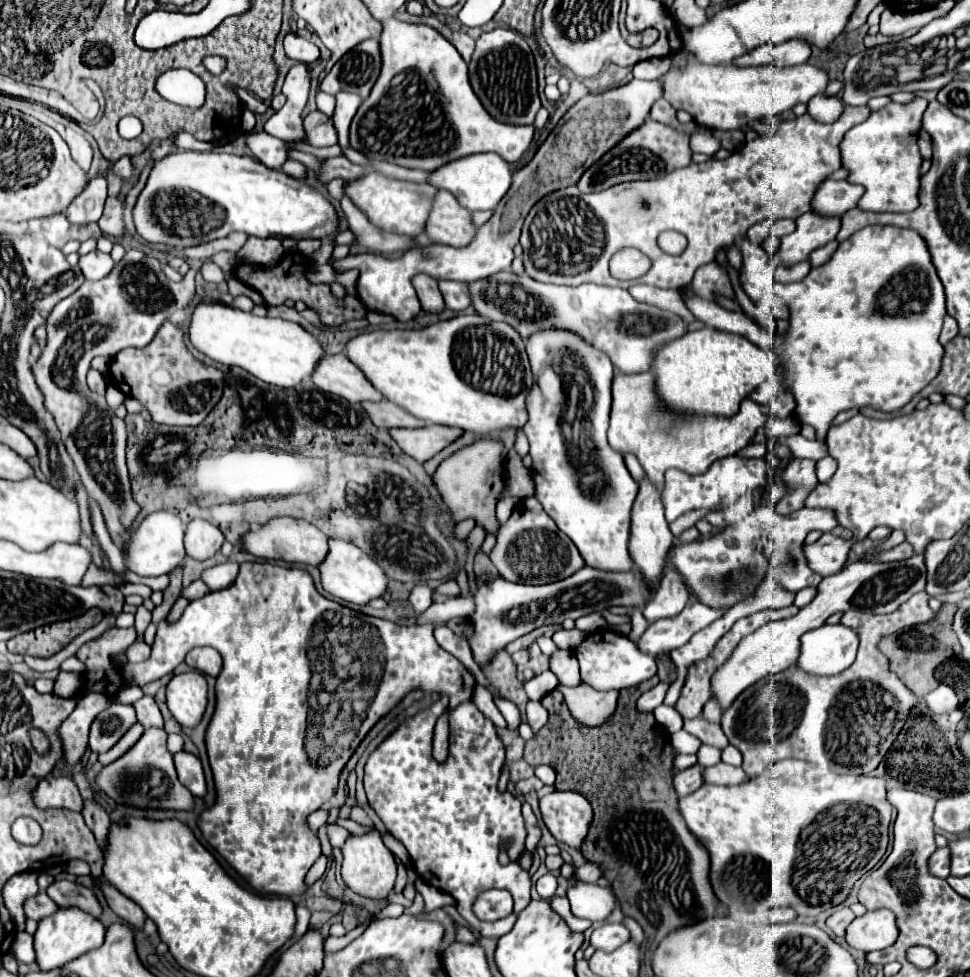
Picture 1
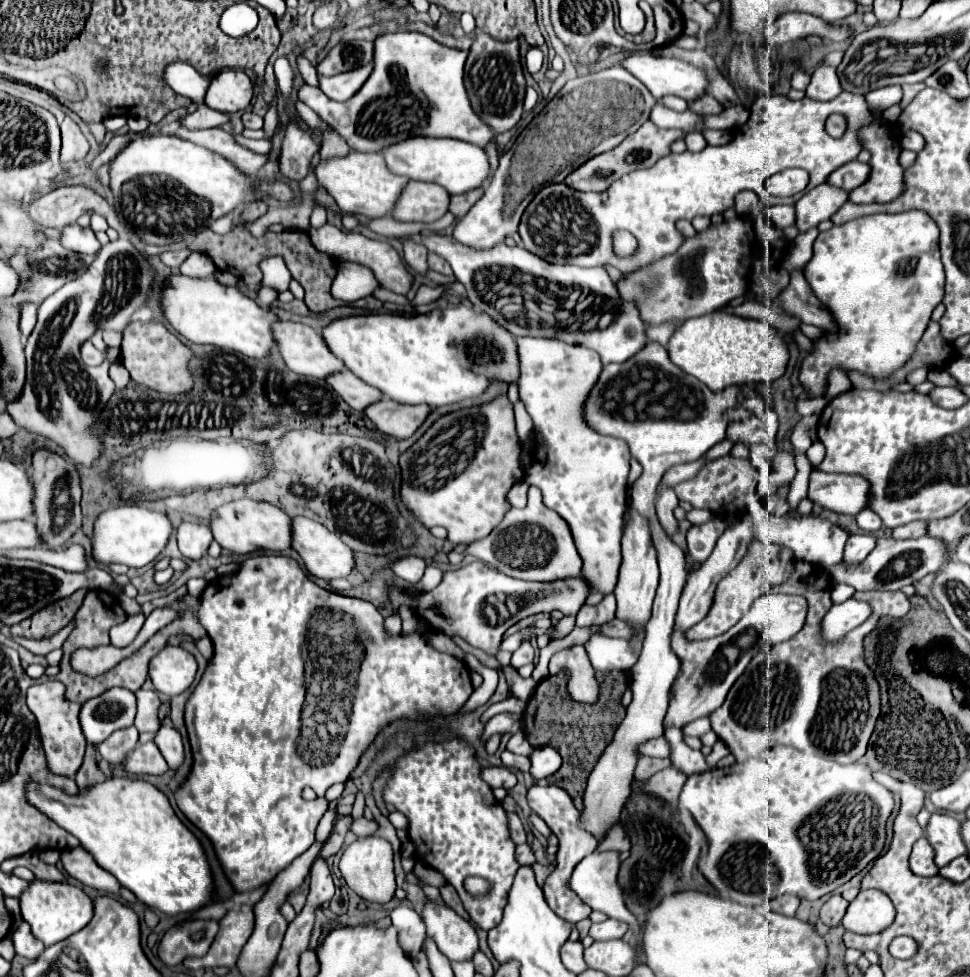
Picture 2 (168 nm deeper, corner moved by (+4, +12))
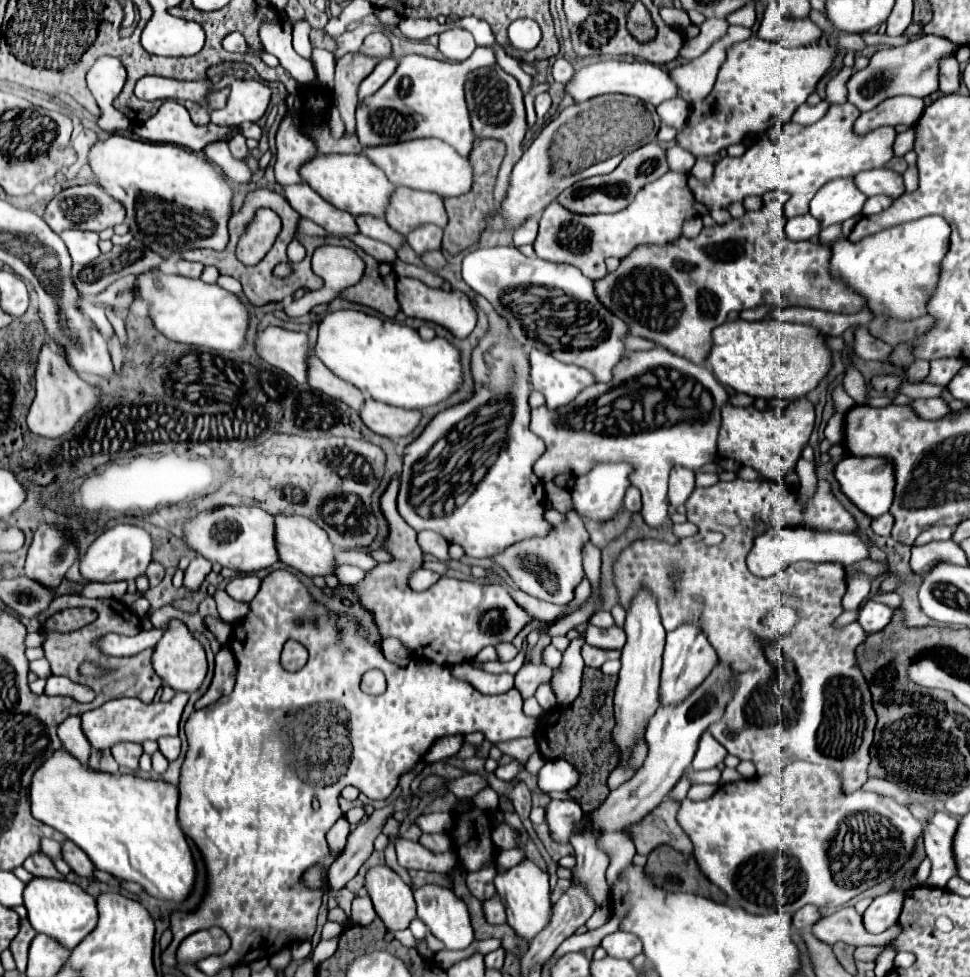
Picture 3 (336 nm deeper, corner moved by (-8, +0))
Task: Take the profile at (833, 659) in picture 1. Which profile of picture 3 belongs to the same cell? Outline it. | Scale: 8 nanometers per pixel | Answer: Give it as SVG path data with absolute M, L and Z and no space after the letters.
M868 600L868 602L860 608L858 622L860 622L860 626L862 626L866 632L874 634L874 632L884 630L884 628L890 624L892 614L894 614L894 608L882 604L882 602Z

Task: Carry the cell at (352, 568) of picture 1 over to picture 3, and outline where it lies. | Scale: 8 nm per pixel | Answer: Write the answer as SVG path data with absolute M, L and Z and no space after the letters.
M274 516L274 544L278 550L278 558L282 564L306 574L306 576L324 576L336 572L332 542L328 540L328 534L314 524L312 520L304 516Z

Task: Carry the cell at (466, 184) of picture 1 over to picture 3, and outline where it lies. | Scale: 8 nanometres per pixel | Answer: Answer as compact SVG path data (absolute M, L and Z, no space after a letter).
M418 138L398 144L370 146L364 154L372 164L376 164L394 186L408 186L414 190L434 192L438 196L460 196L472 186L472 168L464 156L460 156L452 146L438 138Z

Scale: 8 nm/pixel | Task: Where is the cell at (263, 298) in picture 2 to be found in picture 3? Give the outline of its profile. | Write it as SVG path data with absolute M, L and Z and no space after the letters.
M320 246L320 248L316 248L312 256L311 267L316 275L324 278L324 286L320 290L306 292L300 300L286 302L284 304L284 312L288 316L304 316L314 306L336 300L346 288L350 288L350 286L354 286L354 284L360 281L365 270L365 264L362 262L362 258L352 248L344 248L344 246Z

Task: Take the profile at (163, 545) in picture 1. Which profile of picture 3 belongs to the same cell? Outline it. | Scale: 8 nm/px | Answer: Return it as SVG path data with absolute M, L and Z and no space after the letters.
M118 524L110 530L104 530L80 556L80 574L88 582L120 582L134 580L146 572L152 560L152 538L150 534L132 524Z

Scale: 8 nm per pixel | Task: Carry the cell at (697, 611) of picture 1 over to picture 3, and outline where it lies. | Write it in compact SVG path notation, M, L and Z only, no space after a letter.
M594 624L586 626L586 642L596 646L596 648L606 648L606 650L622 650L624 648L624 630L618 626L600 630Z

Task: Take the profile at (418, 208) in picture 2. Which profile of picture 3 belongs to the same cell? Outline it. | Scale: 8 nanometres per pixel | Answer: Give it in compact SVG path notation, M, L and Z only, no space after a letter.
M396 188L390 194L386 208L386 222L400 234L412 232L418 224L438 224L446 226L448 218L444 212L444 202L440 196L432 192L412 190L412 188Z

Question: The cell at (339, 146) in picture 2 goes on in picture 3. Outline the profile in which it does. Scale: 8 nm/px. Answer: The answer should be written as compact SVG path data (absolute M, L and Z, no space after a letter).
M350 52L336 60L336 78L334 78L336 108L348 132L355 131L358 86L374 70L376 64L378 64L378 58L372 58L360 52Z

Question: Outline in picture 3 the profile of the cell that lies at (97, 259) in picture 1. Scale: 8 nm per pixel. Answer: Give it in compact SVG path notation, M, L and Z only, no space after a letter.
M64 230L60 234L64 240L74 264L88 264L96 256L100 256L98 248L98 234L96 232L84 232L84 230Z

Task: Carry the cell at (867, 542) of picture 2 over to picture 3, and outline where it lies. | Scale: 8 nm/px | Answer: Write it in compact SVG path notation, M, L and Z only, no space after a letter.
M864 574L852 576L852 580L848 580L848 590L842 598L842 608L858 610L860 604L868 598L868 592L870 592L870 580Z

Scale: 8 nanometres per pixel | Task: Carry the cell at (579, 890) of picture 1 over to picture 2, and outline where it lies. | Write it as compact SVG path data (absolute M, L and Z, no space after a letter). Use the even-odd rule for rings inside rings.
M594 852L594 854L588 854L582 862L576 864L570 880L568 880L568 886L570 890L582 900L586 902L592 910L602 910L606 912L608 916L618 916L620 920L628 922L628 925L634 928L634 944L633 949L635 952L636 959L636 949L641 940L640 937L640 924L636 922L636 918L628 912L628 908L624 906L624 898L622 898L622 890L618 888L616 884L616 874L618 874L618 866L620 866L620 860L618 860L618 854L616 852ZM608 878L608 880L606 880ZM600 900L606 900L604 906L600 906Z

